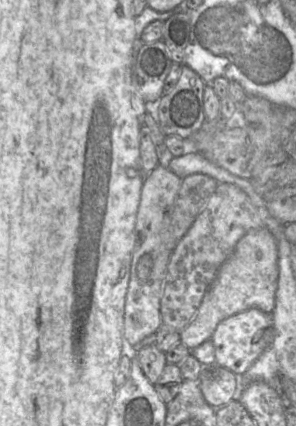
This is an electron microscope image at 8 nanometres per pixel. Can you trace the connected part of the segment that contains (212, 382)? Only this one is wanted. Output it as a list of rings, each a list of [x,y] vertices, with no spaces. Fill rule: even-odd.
[[[216,362],[202,364],[199,384],[207,403],[218,409],[231,400],[239,400],[240,376]]]

